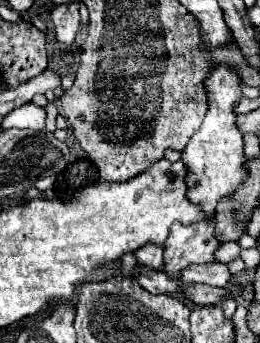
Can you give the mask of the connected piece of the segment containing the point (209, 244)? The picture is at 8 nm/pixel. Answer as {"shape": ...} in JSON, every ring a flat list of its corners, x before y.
{"shape":[[211,219,197,221,189,227,173,223,163,253,163,271,167,273,167,277,177,279,179,271,189,263,215,261,219,241,215,239,213,229,215,225]]}

